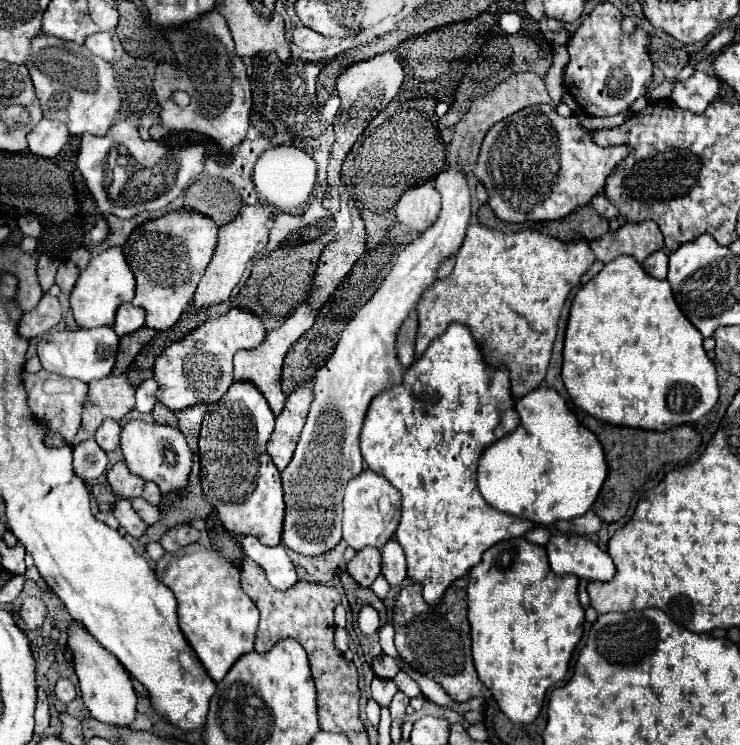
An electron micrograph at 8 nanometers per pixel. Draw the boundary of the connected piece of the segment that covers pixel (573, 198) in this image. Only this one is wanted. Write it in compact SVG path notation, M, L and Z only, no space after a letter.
M536 104L516 114L496 122L482 142L482 150L478 156L478 164L474 168L476 178L488 190L488 204L494 214L504 222L544 222L544 220L560 220L568 216L574 208L580 208L592 200L594 194L604 190L606 178L610 172L628 156L628 146L598 146L590 130L584 128L576 114L564 118L556 112L554 104Z

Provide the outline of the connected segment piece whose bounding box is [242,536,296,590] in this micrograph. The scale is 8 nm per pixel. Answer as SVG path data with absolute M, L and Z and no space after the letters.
M244 536L242 540L242 550L246 556L250 556L258 566L264 568L268 582L276 590L288 590L296 582L296 570L294 564L290 562L286 550L282 544L268 548L258 542L254 536Z

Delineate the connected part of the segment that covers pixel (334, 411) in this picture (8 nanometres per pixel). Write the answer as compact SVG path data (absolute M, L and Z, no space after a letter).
M450 166L442 170L434 178L434 186L442 196L438 220L398 254L394 268L370 298L370 304L348 318L334 354L314 374L316 398L310 406L294 456L282 470L286 502L282 542L298 554L316 556L342 540L342 496L346 482L364 468L358 436L368 404L374 394L402 382L404 368L398 362L396 334L404 318L418 306L424 292L434 286L440 264L456 256L462 248L470 206L470 188L464 168Z

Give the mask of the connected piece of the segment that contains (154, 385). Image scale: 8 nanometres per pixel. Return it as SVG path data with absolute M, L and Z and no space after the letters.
M154 378L144 380L144 382L136 388L136 410L142 412L142 414L152 412L154 404L158 402L156 392L158 392L158 382L156 382Z

